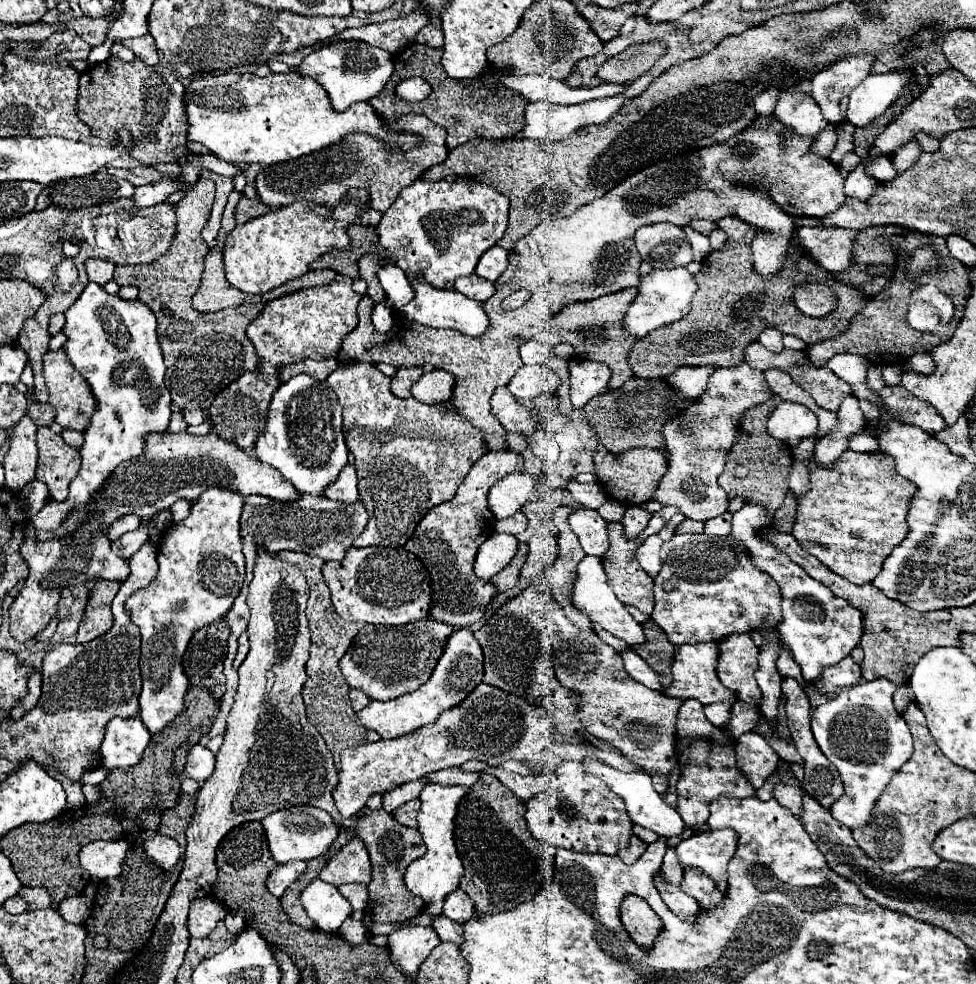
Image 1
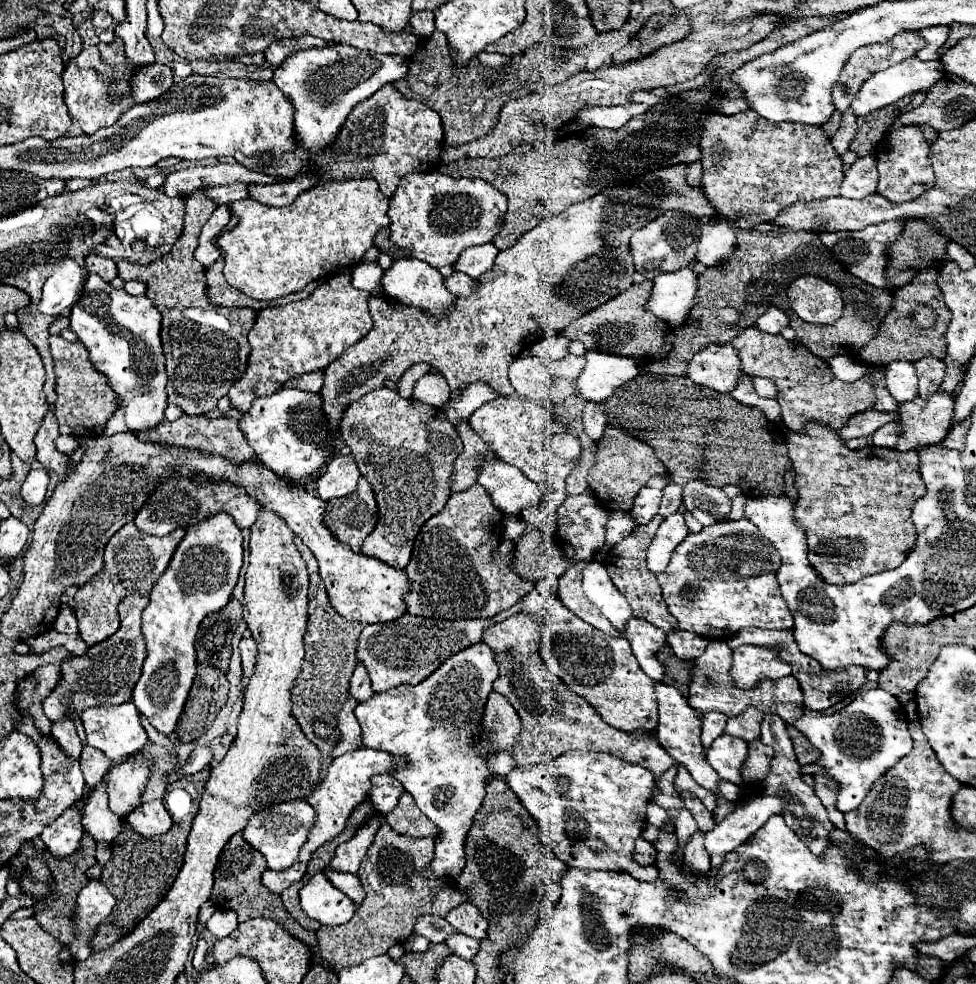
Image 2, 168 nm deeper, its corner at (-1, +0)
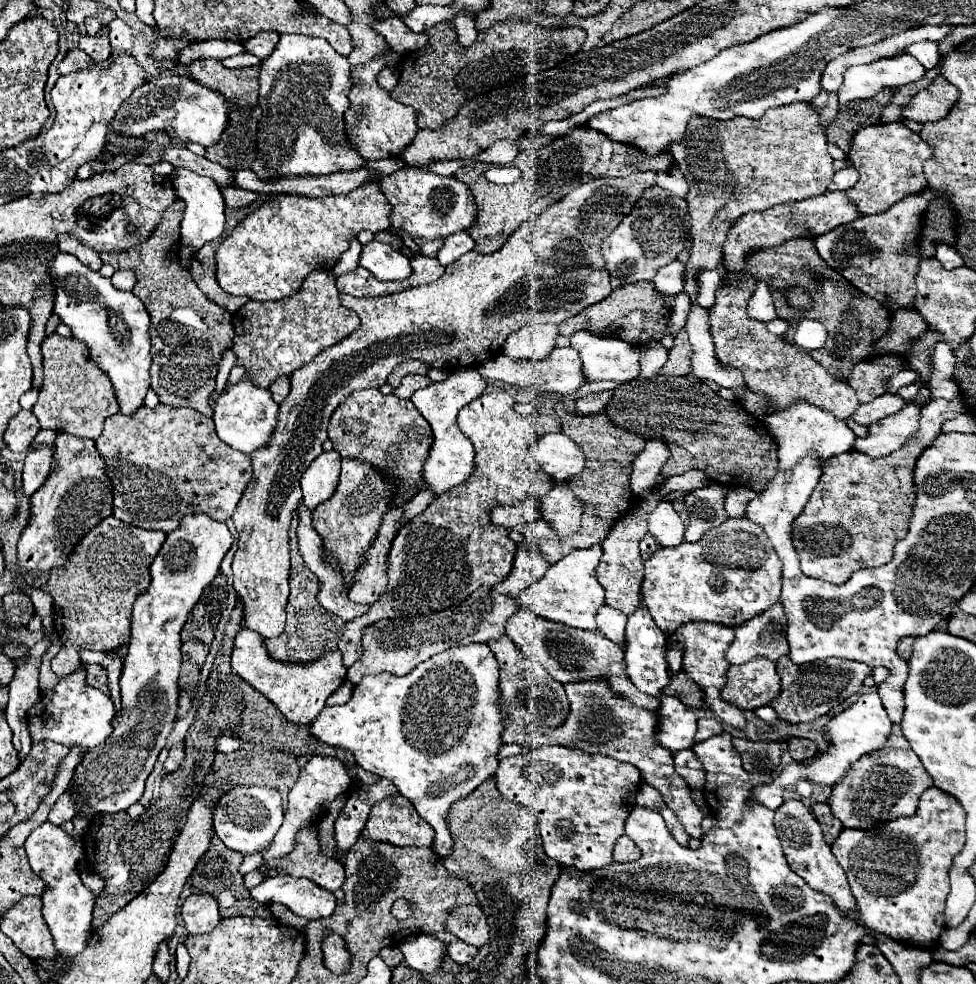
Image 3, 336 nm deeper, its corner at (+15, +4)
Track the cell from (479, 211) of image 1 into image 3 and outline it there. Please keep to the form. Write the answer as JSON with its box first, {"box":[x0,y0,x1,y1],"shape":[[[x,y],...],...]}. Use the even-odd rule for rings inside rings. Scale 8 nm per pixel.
{"box":[380,168,476,238],"shape":[[[400,168],[380,180],[380,190],[392,204],[392,228],[404,230],[412,238],[446,238],[454,232],[466,230],[476,218],[476,202],[472,198],[472,192],[468,190],[468,186],[464,186],[452,176],[446,178],[420,168]]]}

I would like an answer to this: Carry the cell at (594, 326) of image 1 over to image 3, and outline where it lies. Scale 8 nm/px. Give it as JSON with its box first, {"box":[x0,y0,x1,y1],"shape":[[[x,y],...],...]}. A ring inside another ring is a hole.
{"box":[558,282,674,348],"shape":[[[652,282],[626,284],[614,290],[608,298],[604,298],[596,306],[590,306],[588,310],[582,310],[580,314],[576,314],[576,318],[568,318],[568,322],[562,322],[558,330],[562,336],[572,336],[578,330],[588,330],[608,338],[622,338],[632,346],[644,348],[648,342],[658,342],[664,338],[670,326],[672,306],[674,306],[674,298],[660,298]]]}

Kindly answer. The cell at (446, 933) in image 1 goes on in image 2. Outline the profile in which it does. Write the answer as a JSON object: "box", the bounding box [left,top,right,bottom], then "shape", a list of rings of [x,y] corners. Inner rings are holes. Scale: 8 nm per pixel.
{"box":[446,932,480,960],"shape":[[[454,932],[454,934],[446,940],[446,944],[448,944],[448,948],[450,948],[456,956],[460,956],[460,958],[464,958],[464,960],[470,960],[470,958],[478,952],[478,944],[480,944],[480,942],[476,942],[474,938],[468,938],[466,934]]]}

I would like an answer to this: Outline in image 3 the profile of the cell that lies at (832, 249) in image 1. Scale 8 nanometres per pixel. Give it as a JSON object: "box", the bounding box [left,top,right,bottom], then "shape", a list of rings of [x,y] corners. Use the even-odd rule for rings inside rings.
{"box":[814,188,938,312],"shape":[[[926,188],[924,192],[896,202],[890,210],[882,214],[862,216],[844,226],[838,226],[832,232],[814,240],[816,250],[820,258],[824,258],[828,266],[832,266],[832,270],[842,274],[860,292],[876,298],[882,306],[886,306],[886,310],[896,312],[902,308],[912,308],[916,296],[914,278],[920,266],[918,244],[924,226],[924,214],[938,194],[938,190]]]}

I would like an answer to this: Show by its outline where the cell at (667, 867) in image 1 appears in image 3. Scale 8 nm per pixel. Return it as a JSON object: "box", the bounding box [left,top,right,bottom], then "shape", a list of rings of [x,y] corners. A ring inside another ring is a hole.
{"box":[636,782,664,810],"shape":[[[642,782],[642,786],[640,786],[640,790],[638,790],[638,794],[636,794],[636,802],[638,802],[638,804],[644,804],[644,806],[648,806],[648,808],[652,808],[652,810],[658,810],[660,804],[664,804],[660,792],[652,790],[652,786],[646,784],[646,782]]]}

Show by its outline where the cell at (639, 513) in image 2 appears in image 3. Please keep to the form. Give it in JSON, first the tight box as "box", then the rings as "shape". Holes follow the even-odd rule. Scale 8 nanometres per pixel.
{"box":[630,438,670,498],"shape":[[[648,438],[642,454],[634,460],[634,470],[630,478],[630,488],[634,496],[642,498],[660,482],[660,470],[670,458],[670,450],[664,440]]]}

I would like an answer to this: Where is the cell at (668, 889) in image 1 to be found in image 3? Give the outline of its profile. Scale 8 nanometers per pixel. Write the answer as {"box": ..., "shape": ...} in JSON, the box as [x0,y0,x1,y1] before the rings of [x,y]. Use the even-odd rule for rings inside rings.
{"box":[496,746,640,872],"shape":[[[540,746],[524,754],[504,758],[500,760],[500,768],[496,772],[496,786],[500,794],[506,800],[528,806],[538,816],[546,854],[562,866],[572,866],[582,872],[614,862],[612,848],[614,842],[624,834],[624,824],[636,804],[640,782],[640,770],[634,764],[618,762],[602,754],[586,754],[582,750],[564,746]]]}

